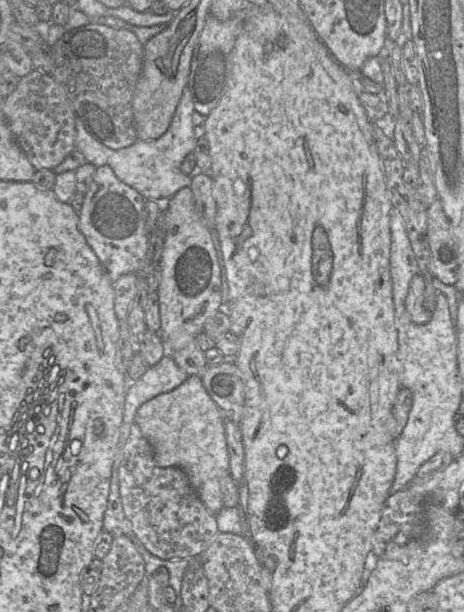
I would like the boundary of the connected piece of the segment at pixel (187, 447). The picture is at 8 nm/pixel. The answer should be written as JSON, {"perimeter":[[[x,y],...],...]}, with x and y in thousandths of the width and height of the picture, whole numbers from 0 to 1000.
{"perimeter":[[[405,613],[377,636],[306,660],[291,691],[323,724],[338,758],[392,766],[429,815],[466,842],[483,828],[478,783],[496,775],[496,753],[483,676],[446,642],[433,618]]]}

